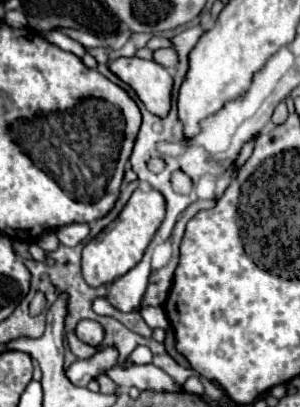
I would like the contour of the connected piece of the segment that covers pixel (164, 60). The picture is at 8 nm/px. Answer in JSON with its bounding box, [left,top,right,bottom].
[153,49,177,67]

